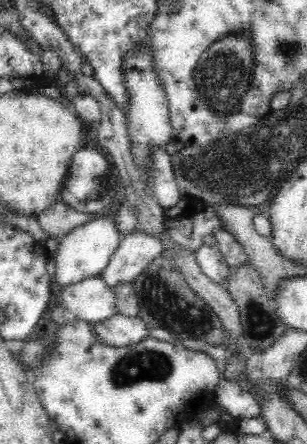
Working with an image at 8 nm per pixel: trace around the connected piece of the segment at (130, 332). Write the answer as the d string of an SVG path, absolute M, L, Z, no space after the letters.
M118 312L102 323L93 324L94 333L106 345L112 346L136 345L148 336L149 329L137 315L128 317Z

